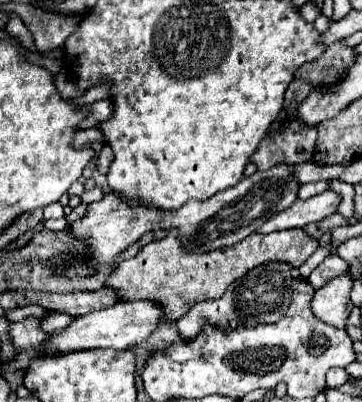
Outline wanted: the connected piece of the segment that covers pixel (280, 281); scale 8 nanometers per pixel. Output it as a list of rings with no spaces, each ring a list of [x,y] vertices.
[[[269,262],[249,270],[243,278],[235,280],[227,292],[209,302],[195,304],[179,322],[181,338],[193,338],[201,332],[201,320],[207,318],[221,328],[237,328],[237,326],[255,326],[255,324],[269,324],[281,318],[291,302],[291,266],[285,262]]]

